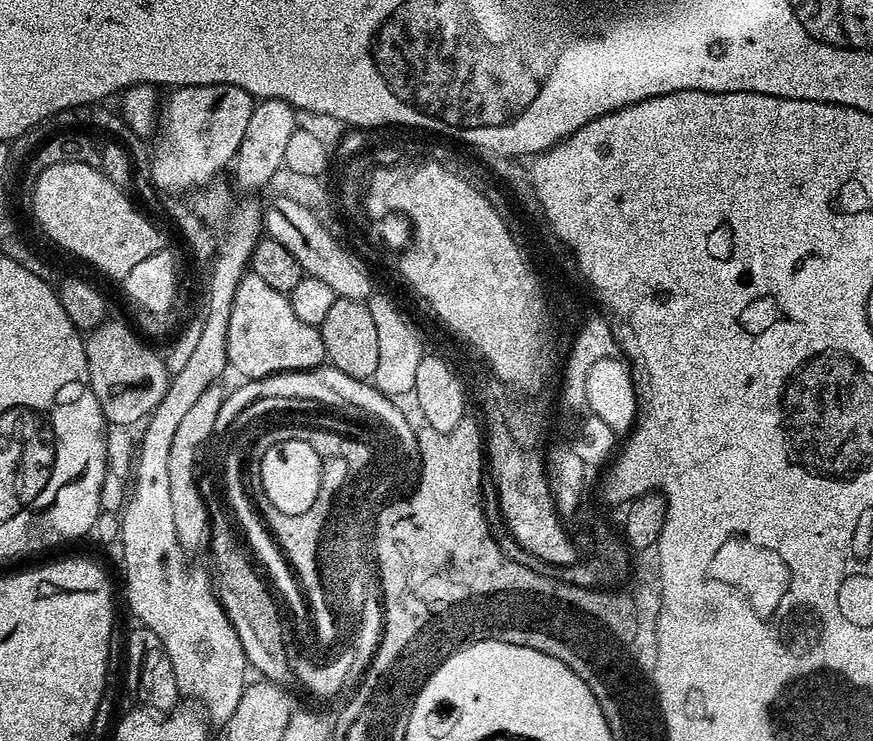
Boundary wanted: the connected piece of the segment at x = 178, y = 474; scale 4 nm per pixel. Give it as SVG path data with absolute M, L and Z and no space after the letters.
M220 386L207 388L202 392L194 406L190 406L192 420L178 422L178 430L174 434L174 440L170 442L169 457L169 481L170 500L174 508L175 532L179 542L185 548L198 546L205 541L209 531L208 508L204 500L203 491L196 484L194 466L196 454L200 447L214 436L214 418L218 418L218 409L222 406L226 392Z

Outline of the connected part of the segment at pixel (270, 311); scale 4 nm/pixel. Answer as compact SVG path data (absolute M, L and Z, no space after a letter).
M251 274L243 276L236 287L226 330L226 350L229 365L252 382L275 376L278 372L318 368L326 360L319 327L302 322L302 318L294 314L292 301L285 293L273 290L262 282L262 278Z

